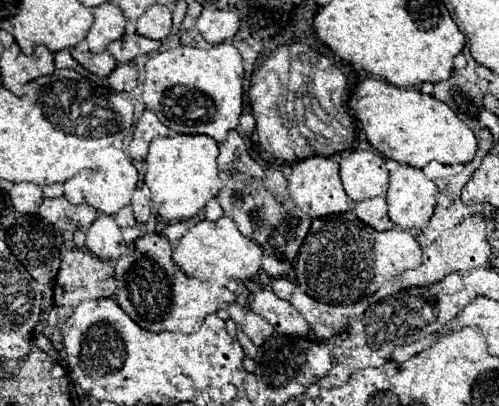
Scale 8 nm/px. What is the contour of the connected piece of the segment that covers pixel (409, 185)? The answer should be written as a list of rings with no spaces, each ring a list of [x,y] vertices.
[[[474,160],[468,164],[462,164],[462,168],[456,174],[450,174],[446,178],[438,178],[438,180],[428,180],[424,176],[424,168],[414,168],[414,166],[404,166],[398,164],[397,167],[389,171],[390,184],[388,184],[388,194],[386,194],[386,202],[388,202],[388,216],[394,224],[402,226],[402,228],[424,228],[433,216],[436,204],[440,200],[440,196],[461,196],[461,191],[465,184],[469,181],[473,172],[480,166],[481,161],[474,166]]]

